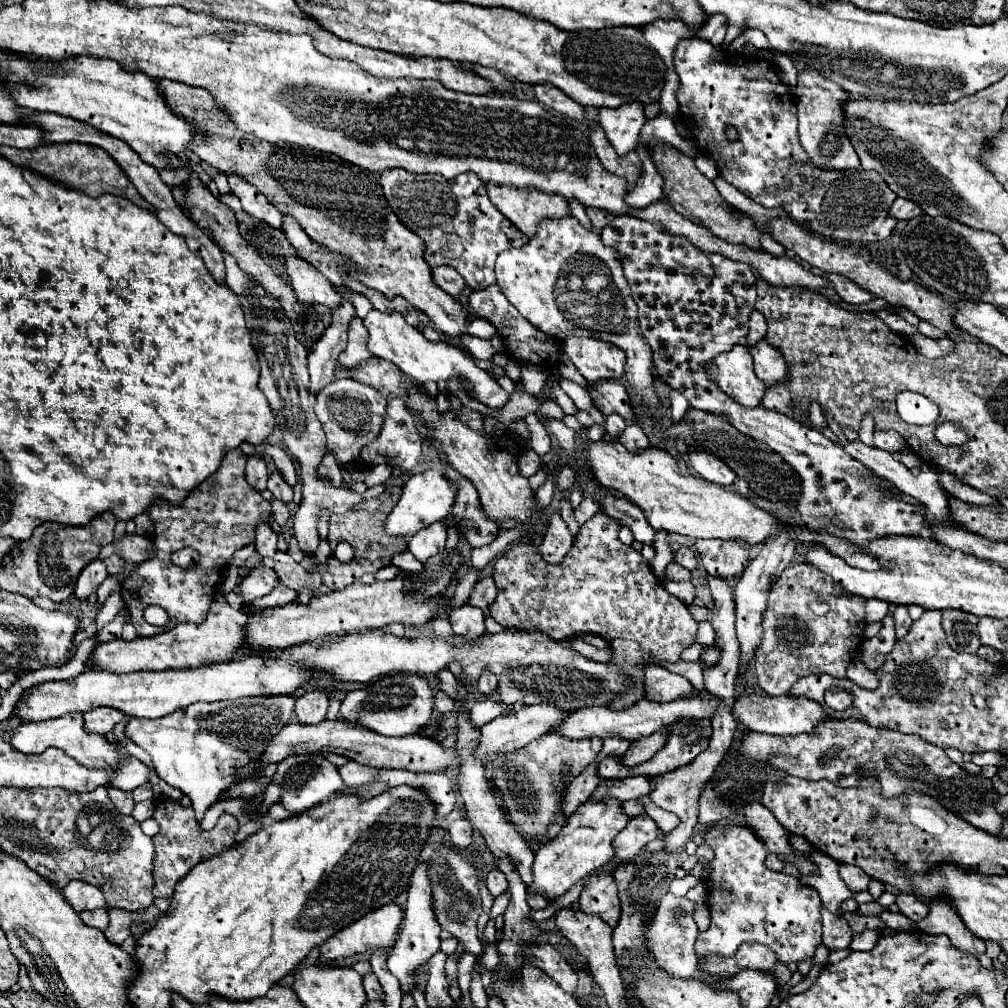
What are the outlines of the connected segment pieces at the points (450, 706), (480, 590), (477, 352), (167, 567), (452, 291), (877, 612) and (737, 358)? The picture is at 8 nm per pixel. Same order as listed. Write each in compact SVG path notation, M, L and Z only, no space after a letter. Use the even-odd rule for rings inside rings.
M437 693L437 697L435 697L435 707L437 707L437 711L441 711L441 713L449 713L449 711L453 711L455 709L455 701L451 699L451 697L447 697L445 693Z
M483 577L483 579L479 579L473 585L473 591L471 591L471 597L469 597L467 605L479 607L479 609L483 609L487 613L489 607L491 607L491 603L495 601L495 595L497 595L497 589L495 589L493 579L491 577Z
M469 334L461 337L461 344L471 351L471 355L475 359L490 360L493 353L495 353L495 349L493 349L490 340L482 340Z
M231 449L223 457L221 467L197 489L193 489L187 499L183 499L183 503L173 505L159 497L149 507L147 513L155 525L151 537L151 557L139 563L137 569L121 583L123 601L139 637L153 637L163 633L163 627L153 627L143 619L143 609L147 605L163 607L169 613L171 627L179 623L203 623L229 559L235 551L253 543L255 525L259 521L267 521L271 503L265 501L259 491L249 487L245 479L245 461L247 457L241 453L241 449ZM181 547L193 547L199 551L199 567L181 569L171 563L171 553Z
M433 267L431 275L433 281L451 297L457 297L465 287L465 279L455 271L455 267Z
M867 599L867 605L865 605L865 621L867 623L881 621L887 611L889 611L889 605L887 603L877 601L877 599Z
M735 345L731 351L717 355L707 363L707 371L711 379L741 405L755 407L761 403L765 383L753 373L753 359L747 347Z

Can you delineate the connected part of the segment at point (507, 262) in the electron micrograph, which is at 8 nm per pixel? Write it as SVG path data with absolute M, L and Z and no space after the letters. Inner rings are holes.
M575 217L545 219L527 245L501 251L495 263L497 285L503 295L543 333L557 339L565 339L567 335L595 337L621 347L627 355L625 379L635 397L641 399L649 419L657 423L661 421L663 405L655 391L655 377L651 375L653 351L641 335L637 305L619 271L623 269L617 253L611 247L603 247L599 233L583 229ZM557 271L569 271L567 279L559 277L557 281Z

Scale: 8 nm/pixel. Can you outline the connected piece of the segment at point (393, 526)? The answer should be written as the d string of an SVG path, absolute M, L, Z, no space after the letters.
M425 469L421 473L411 475L403 485L403 493L401 493L397 505L387 515L387 521L385 521L387 535L411 537L417 531L421 531L423 527L429 527L431 523L449 517L451 505L455 501L455 493L457 493L455 487L449 483L449 479L439 469Z

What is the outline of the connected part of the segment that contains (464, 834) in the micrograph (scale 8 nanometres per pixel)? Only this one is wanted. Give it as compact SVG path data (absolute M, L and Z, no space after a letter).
M457 819L449 825L449 837L451 837L451 845L457 849L457 851L467 851L469 845L471 845L471 833L473 833L473 827L469 823L469 819Z

